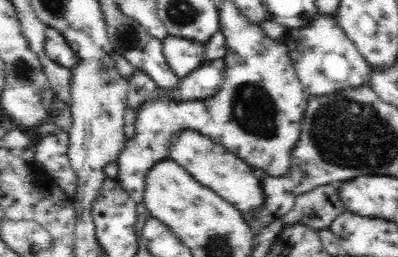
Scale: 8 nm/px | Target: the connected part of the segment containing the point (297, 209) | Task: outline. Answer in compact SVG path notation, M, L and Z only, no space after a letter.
M326 183L300 194L294 206L282 217L282 226L304 223L318 232L329 229L331 222L346 211L346 205L339 198L338 184Z

